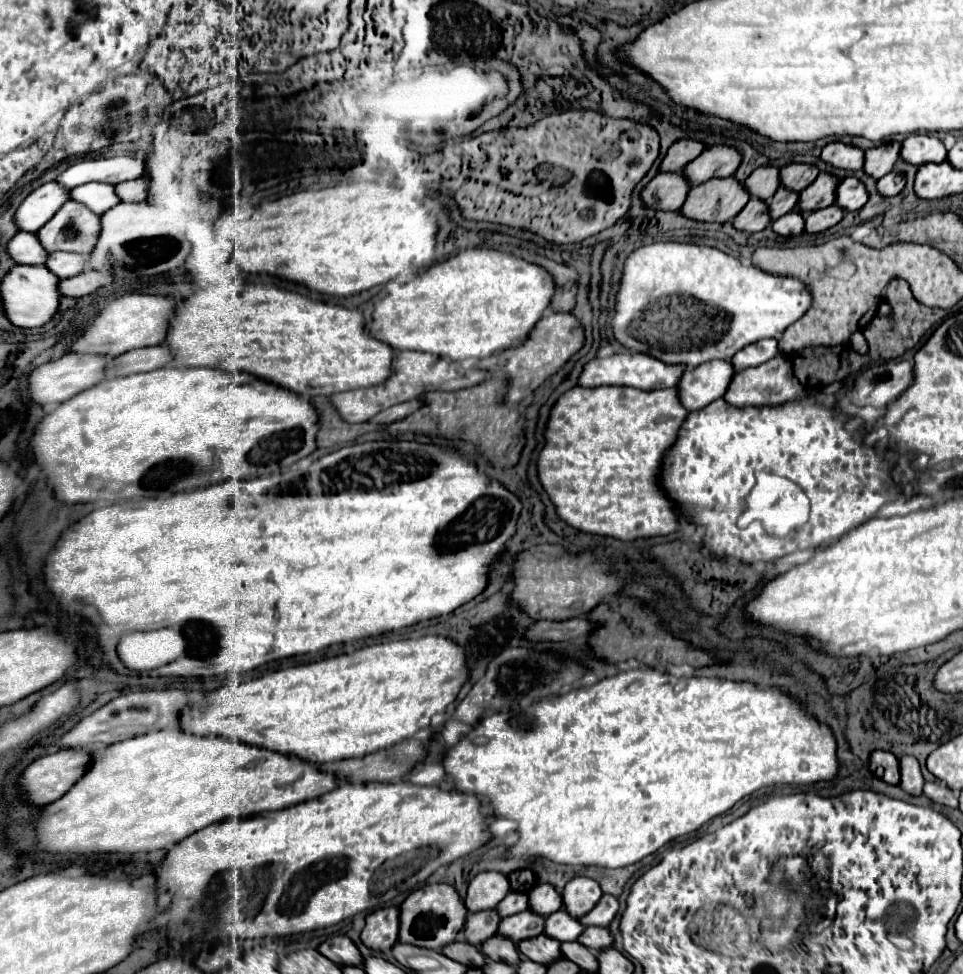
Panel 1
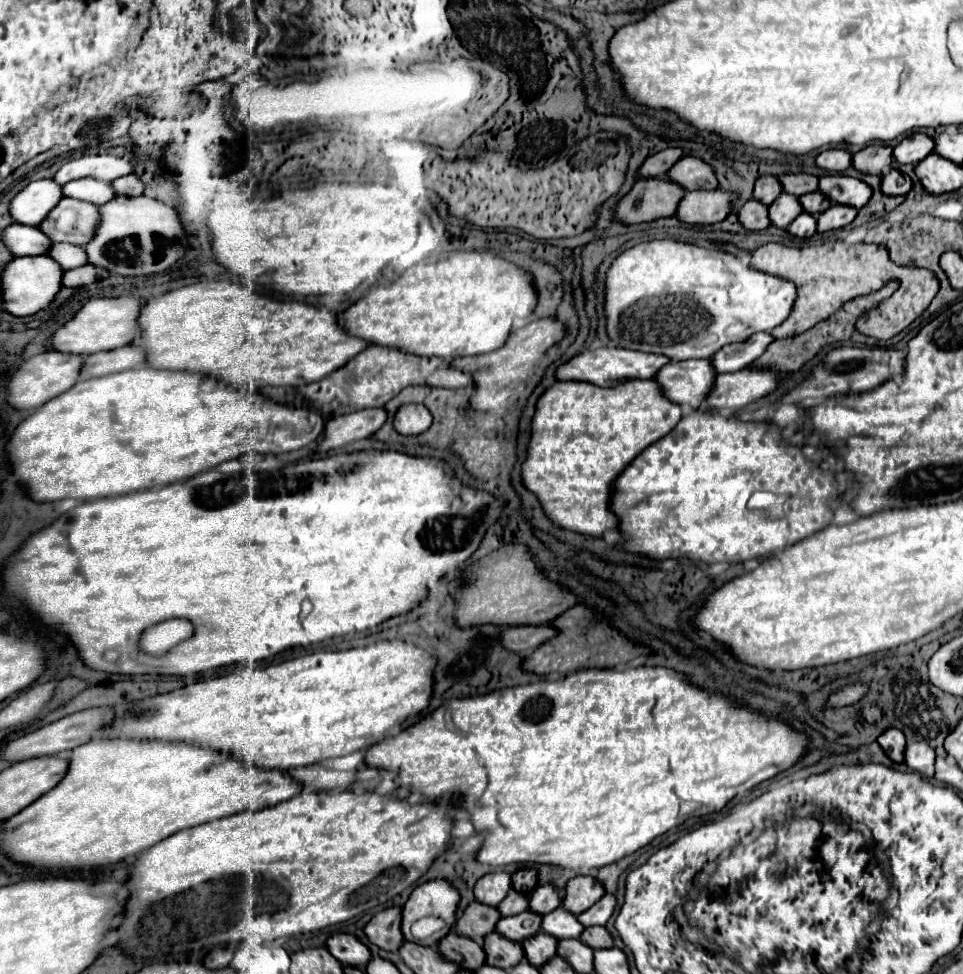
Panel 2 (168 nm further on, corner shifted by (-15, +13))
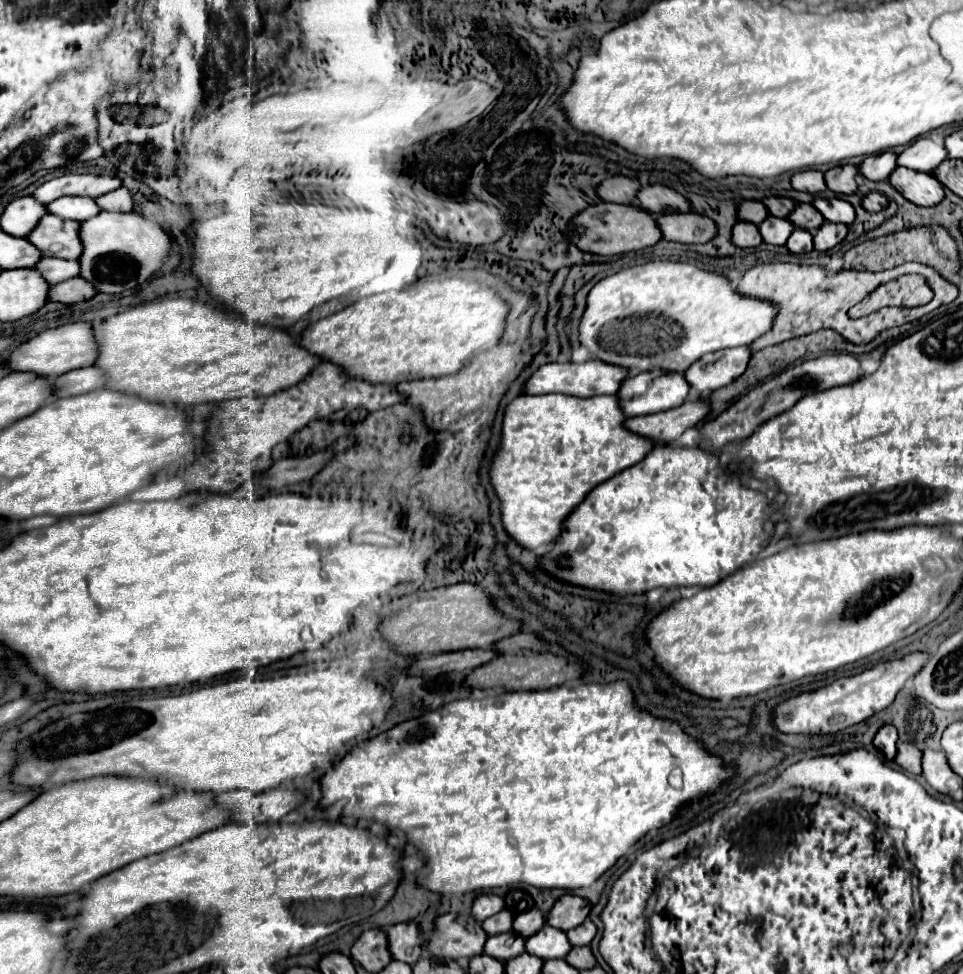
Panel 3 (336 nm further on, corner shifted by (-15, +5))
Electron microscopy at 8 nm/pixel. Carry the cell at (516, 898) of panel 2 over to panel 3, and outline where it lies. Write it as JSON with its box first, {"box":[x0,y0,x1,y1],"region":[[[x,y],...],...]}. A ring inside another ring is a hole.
{"box":[482,909,514,935],"region":[[[502,909],[500,913],[488,917],[488,919],[482,923],[482,927],[484,927],[484,931],[486,931],[488,935],[498,935],[498,933],[510,931],[510,929],[512,929],[512,921],[514,921],[514,919],[512,919],[512,913],[506,911],[506,909]]]}

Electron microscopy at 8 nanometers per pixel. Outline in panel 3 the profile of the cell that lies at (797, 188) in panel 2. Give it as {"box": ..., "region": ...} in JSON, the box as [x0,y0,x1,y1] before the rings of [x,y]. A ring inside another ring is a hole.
{"box":[762,197,794,219],"region":[[[768,197],[768,199],[762,199],[762,203],[768,209],[768,215],[782,217],[782,219],[786,219],[788,211],[794,209],[794,201],[792,199],[782,199],[782,197]]]}

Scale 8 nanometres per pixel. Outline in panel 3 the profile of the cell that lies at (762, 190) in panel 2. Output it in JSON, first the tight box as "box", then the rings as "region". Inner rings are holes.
{"box":[736,201,768,225],"region":[[[740,201],[736,215],[738,215],[738,221],[746,221],[746,223],[758,225],[760,221],[764,221],[768,211],[760,201]]]}

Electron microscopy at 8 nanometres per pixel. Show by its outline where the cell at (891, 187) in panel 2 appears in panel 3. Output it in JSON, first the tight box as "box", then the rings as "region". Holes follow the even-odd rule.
{"box":[862,193,886,213],"region":[[[868,193],[866,197],[862,197],[862,207],[868,211],[868,213],[876,213],[876,211],[882,211],[884,205],[886,205],[886,197],[880,195],[880,193]]]}

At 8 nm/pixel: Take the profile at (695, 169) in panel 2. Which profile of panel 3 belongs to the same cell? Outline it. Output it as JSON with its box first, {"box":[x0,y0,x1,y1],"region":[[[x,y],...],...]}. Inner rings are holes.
{"box":[636,185,688,215],"region":[[[642,185],[636,193],[638,207],[650,215],[660,213],[684,213],[688,211],[688,201],[674,189],[662,185]]]}

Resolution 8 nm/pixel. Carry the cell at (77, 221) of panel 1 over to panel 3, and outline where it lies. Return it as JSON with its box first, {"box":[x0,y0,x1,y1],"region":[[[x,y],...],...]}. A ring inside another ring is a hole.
{"box":[28,213,82,259],"region":[[[48,213],[40,219],[40,223],[28,235],[28,241],[40,249],[42,257],[78,259],[82,253],[78,229],[80,229],[80,223],[64,221]]]}

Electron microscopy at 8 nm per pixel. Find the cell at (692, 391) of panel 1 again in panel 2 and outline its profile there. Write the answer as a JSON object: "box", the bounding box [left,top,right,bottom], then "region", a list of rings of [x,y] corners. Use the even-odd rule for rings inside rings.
{"box":[656,359,716,407],"region":[[[710,359],[672,361],[660,369],[656,379],[668,389],[668,397],[678,405],[700,407],[716,381],[716,369]]]}

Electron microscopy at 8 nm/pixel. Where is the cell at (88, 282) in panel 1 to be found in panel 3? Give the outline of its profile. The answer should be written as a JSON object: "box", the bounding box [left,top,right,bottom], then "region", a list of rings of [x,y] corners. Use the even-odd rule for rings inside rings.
{"box":[48,277,96,305],"region":[[[72,277],[68,281],[52,285],[50,291],[48,291],[48,299],[50,301],[66,303],[66,305],[74,305],[78,301],[92,299],[94,295],[96,295],[94,285],[88,285],[88,281],[84,281],[82,277]]]}

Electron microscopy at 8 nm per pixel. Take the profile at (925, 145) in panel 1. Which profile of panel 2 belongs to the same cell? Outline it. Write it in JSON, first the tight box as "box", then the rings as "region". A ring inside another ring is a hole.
{"box":[894,133,936,163],"region":[[[912,133],[908,135],[904,141],[900,141],[894,149],[894,159],[900,163],[918,163],[924,157],[928,157],[930,153],[934,153],[936,141],[932,141],[934,137],[926,135],[926,133]]]}

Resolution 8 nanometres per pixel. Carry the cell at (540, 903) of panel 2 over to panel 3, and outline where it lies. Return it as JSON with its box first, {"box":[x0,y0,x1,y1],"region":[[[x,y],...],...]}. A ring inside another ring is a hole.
{"box":[514,909,544,937],"region":[[[530,909],[526,913],[520,913],[514,919],[514,933],[522,935],[522,937],[532,937],[534,933],[538,933],[544,925],[544,917],[538,909]]]}

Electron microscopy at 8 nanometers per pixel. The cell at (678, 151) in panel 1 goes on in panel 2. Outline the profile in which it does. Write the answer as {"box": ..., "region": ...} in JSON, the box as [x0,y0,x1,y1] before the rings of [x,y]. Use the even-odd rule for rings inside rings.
{"box":[640,147,684,177],"region":[[[670,147],[670,149],[664,149],[664,151],[648,157],[646,163],[640,167],[640,177],[660,177],[660,175],[666,175],[670,171],[670,167],[676,161],[680,161],[682,155],[684,155],[684,149]]]}

